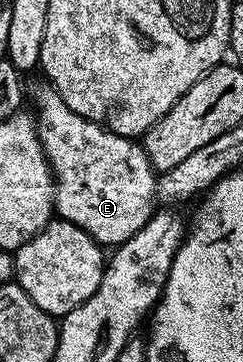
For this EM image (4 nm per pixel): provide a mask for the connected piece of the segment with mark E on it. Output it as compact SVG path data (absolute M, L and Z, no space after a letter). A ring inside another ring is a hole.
M38 79L30 89L28 86L27 97L28 100L29 97L33 100L34 107L32 106L32 108L35 110L37 134L41 140L45 158L49 161L49 167L54 179L53 207L56 216L60 218L60 220L75 223L75 227L79 227L85 231L87 235L91 235L91 239L95 239L98 245L102 247L116 247L123 244L127 239L131 239L131 235L135 235L135 231L139 231L143 228L155 212L155 194L157 192L158 174L155 172L151 162L149 162L148 155L145 154L144 144L134 143L130 138L115 135L111 130L103 128L99 123L83 119L83 115L75 115L75 111L71 111L71 107L67 107L67 103L63 103L63 99L59 99L59 91L55 91L55 87L50 81Z

